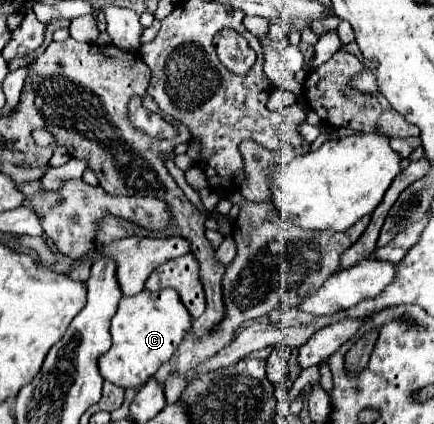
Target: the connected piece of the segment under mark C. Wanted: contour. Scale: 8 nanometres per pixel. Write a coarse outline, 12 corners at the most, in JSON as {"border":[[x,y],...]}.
{"border":[[176,292],[122,298],[104,380],[146,384],[192,318]]}

